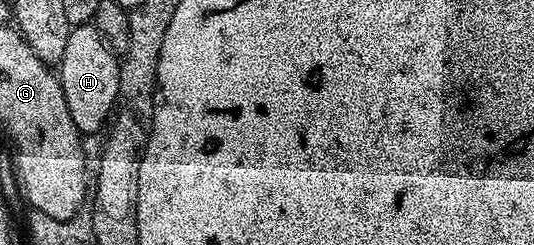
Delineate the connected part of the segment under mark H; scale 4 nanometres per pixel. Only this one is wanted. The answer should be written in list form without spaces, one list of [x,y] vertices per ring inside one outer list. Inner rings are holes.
[[[91,24],[70,29],[67,48],[63,48],[59,63],[59,77],[67,108],[71,112],[71,120],[75,120],[75,128],[82,135],[89,136],[96,130],[106,129],[117,105],[120,71],[118,55],[110,50],[97,29]]]

